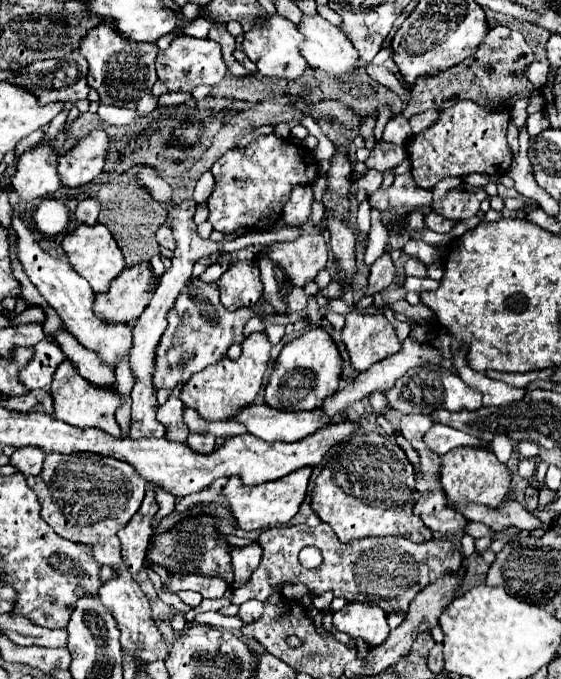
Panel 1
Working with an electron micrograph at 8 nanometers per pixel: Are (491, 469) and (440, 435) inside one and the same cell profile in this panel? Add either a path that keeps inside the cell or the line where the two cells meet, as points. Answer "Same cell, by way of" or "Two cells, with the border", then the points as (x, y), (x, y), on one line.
Two cells, with the border (441, 455), (447, 454), (448, 452), (451, 452), (452, 450), (461, 447), (468, 447), (471, 449), (490, 449)

